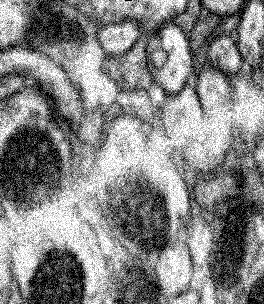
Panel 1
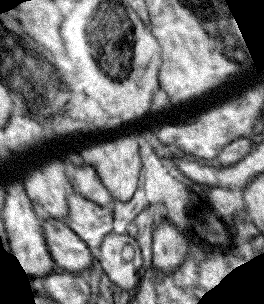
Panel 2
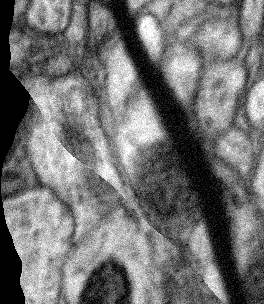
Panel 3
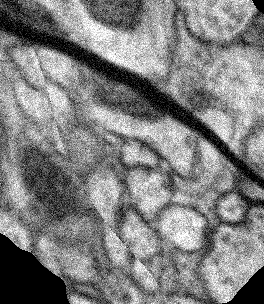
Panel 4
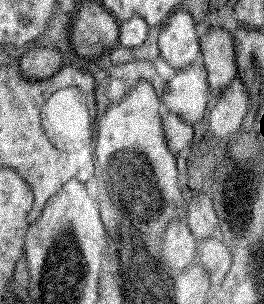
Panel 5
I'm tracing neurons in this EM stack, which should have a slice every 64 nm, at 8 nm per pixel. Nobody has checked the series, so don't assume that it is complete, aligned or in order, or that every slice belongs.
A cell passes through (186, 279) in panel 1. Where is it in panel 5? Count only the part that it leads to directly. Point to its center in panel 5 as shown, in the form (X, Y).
(178, 245)

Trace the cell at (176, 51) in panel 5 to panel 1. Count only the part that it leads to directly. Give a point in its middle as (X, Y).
(177, 47)

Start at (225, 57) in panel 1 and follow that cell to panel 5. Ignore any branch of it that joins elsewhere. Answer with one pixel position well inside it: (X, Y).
(252, 10)

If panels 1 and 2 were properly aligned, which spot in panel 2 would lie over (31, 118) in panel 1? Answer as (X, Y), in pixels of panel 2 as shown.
(196, 134)

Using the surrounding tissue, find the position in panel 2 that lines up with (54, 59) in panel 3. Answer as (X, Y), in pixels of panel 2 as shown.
(239, 159)

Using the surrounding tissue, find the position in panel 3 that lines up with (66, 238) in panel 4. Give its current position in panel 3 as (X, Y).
(226, 162)

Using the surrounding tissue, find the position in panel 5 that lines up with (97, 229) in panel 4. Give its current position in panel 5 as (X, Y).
(235, 140)

